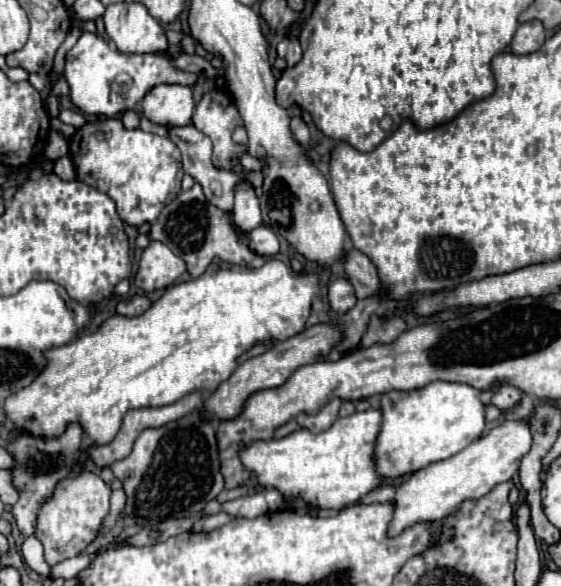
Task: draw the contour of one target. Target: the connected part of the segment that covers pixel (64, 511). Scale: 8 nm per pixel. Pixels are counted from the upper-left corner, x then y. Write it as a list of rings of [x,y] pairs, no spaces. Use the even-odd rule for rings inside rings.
[[[83,471],[77,477],[69,477],[57,485],[53,497],[39,509],[35,533],[35,537],[43,543],[45,561],[51,567],[83,553],[87,545],[97,537],[101,521],[109,513],[109,497],[111,487],[91,471]]]

